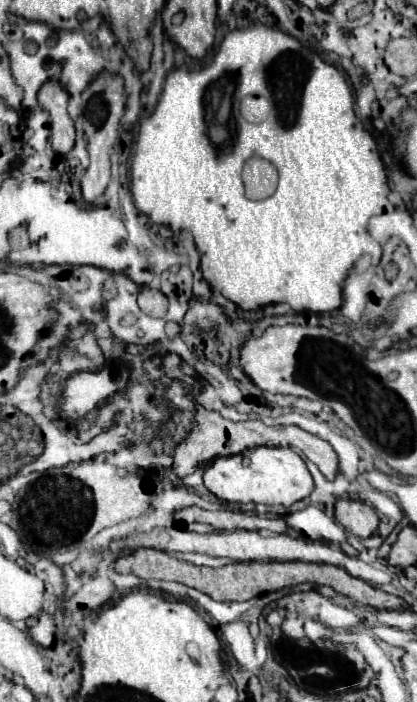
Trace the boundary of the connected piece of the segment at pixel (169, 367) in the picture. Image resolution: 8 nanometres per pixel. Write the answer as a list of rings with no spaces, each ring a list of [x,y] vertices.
[[[162,354],[160,358],[164,360],[164,370],[166,370],[166,374],[168,374],[168,376],[176,376],[178,364],[182,362],[180,356],[176,356],[176,354]]]

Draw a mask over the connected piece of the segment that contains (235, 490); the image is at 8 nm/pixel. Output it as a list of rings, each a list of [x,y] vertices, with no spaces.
[[[260,446],[236,456],[216,458],[204,468],[204,482],[220,500],[234,504],[254,502],[268,506],[290,506],[314,492],[314,480],[306,468],[306,462],[292,448]]]

